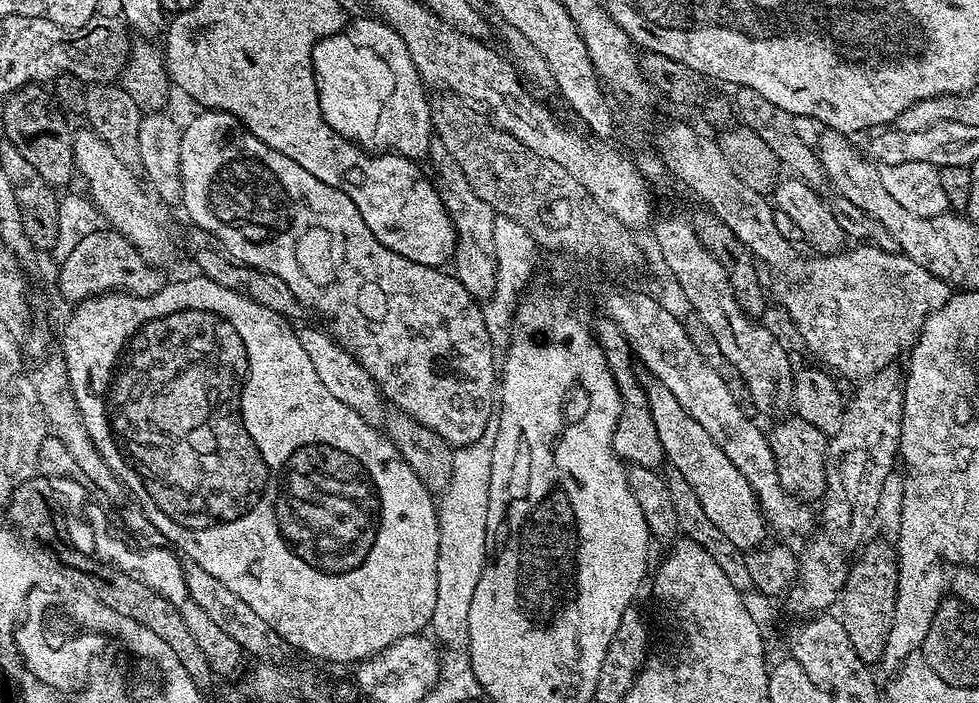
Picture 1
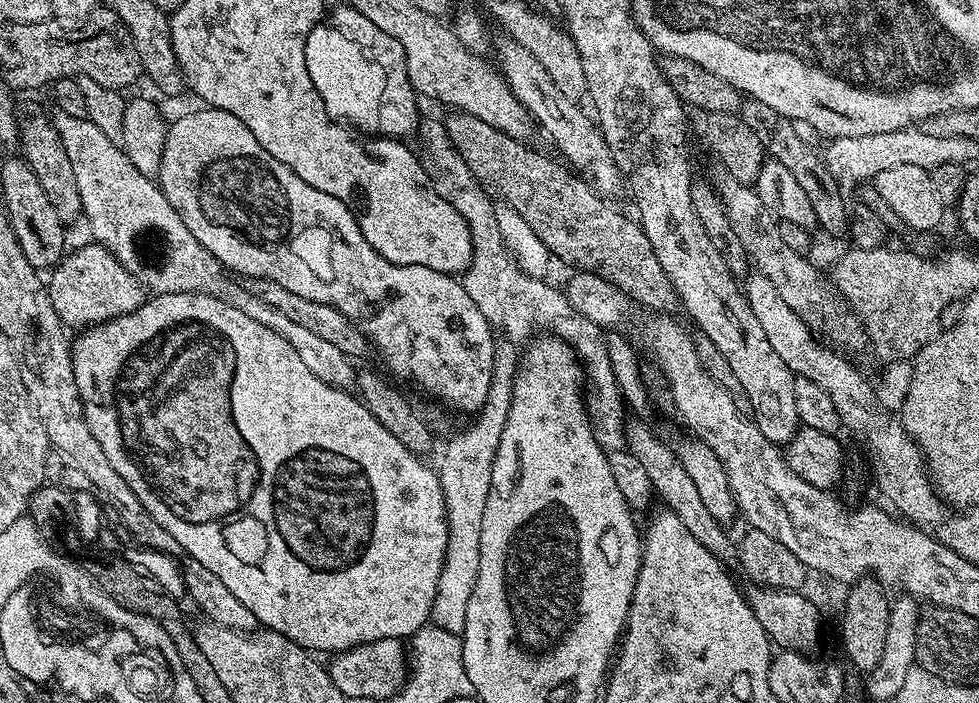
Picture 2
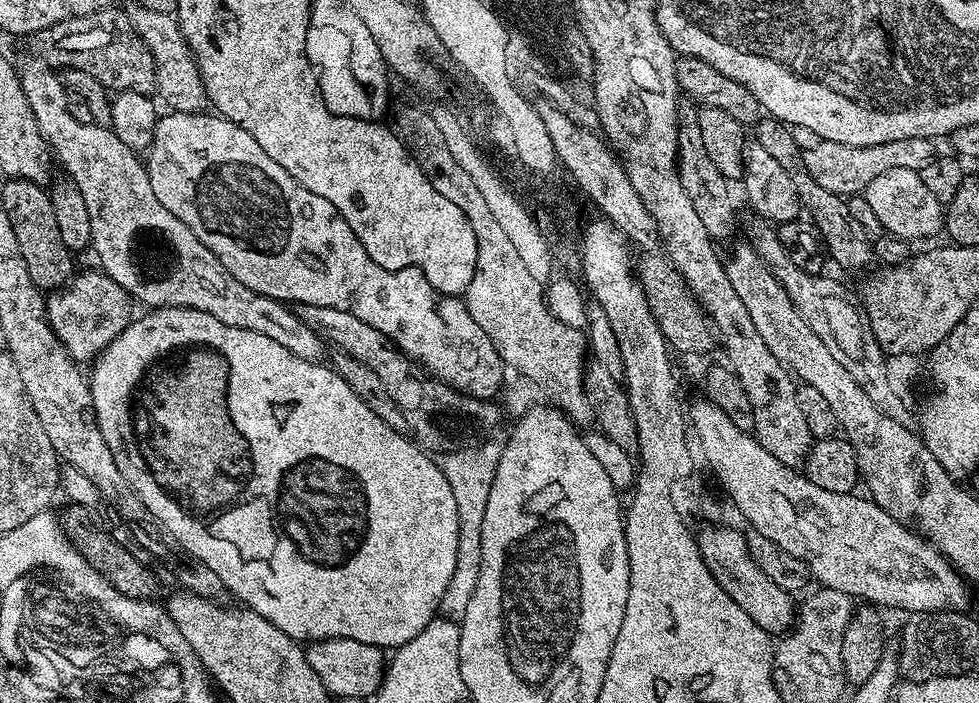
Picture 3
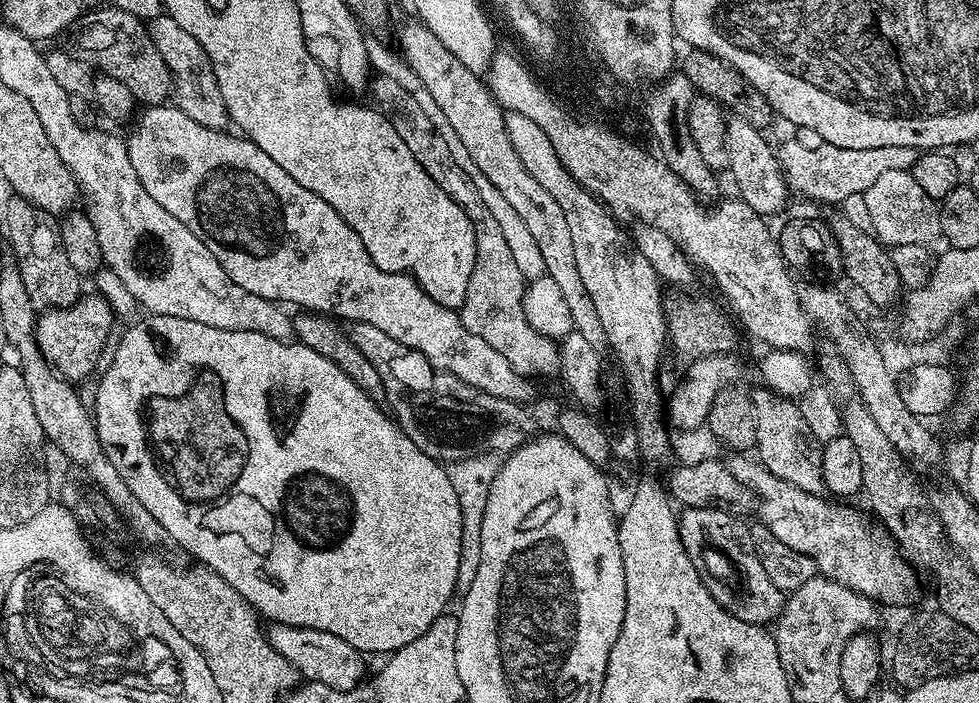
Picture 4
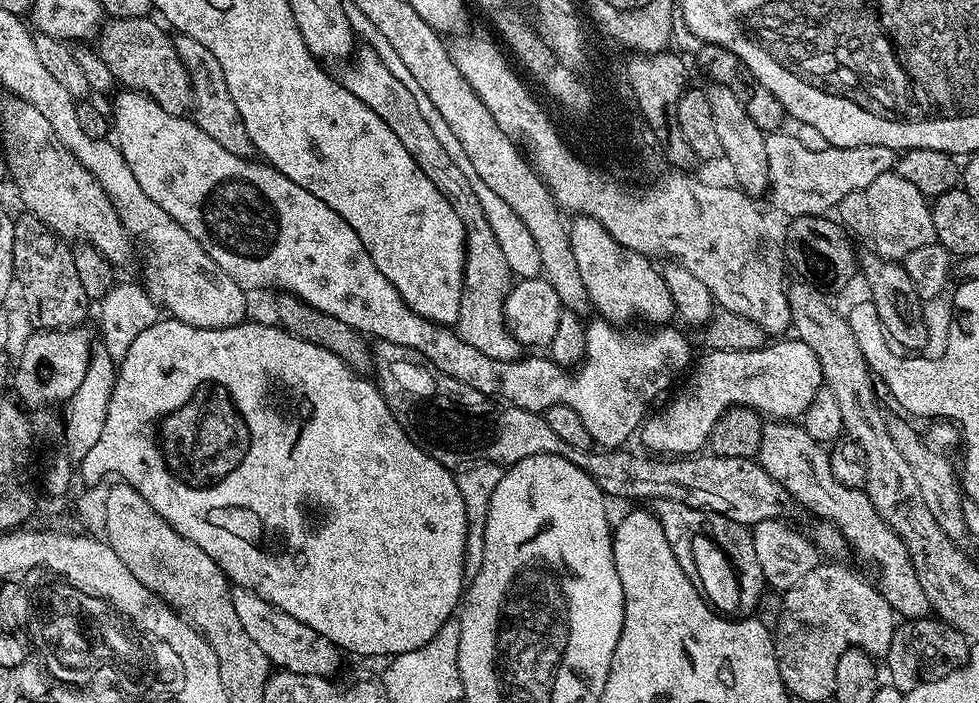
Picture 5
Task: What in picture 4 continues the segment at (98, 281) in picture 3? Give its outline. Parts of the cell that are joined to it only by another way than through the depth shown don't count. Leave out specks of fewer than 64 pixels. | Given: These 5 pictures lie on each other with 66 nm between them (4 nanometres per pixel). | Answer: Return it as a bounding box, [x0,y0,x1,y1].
[36,294,112,380]

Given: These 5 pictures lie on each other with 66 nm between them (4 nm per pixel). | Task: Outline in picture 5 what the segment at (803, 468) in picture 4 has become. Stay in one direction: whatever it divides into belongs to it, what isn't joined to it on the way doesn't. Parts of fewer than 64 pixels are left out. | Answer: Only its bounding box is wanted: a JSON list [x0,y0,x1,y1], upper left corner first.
[758,419,929,620]

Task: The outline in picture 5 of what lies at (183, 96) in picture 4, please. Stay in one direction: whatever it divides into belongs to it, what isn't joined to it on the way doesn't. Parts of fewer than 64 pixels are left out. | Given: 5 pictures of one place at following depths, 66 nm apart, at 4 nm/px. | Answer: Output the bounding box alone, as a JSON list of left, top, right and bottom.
[175,35,254,157]

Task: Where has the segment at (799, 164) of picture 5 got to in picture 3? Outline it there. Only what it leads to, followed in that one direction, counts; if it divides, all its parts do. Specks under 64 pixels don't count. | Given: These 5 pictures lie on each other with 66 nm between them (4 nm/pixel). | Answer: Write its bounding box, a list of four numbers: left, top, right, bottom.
[802,138,934,198]

